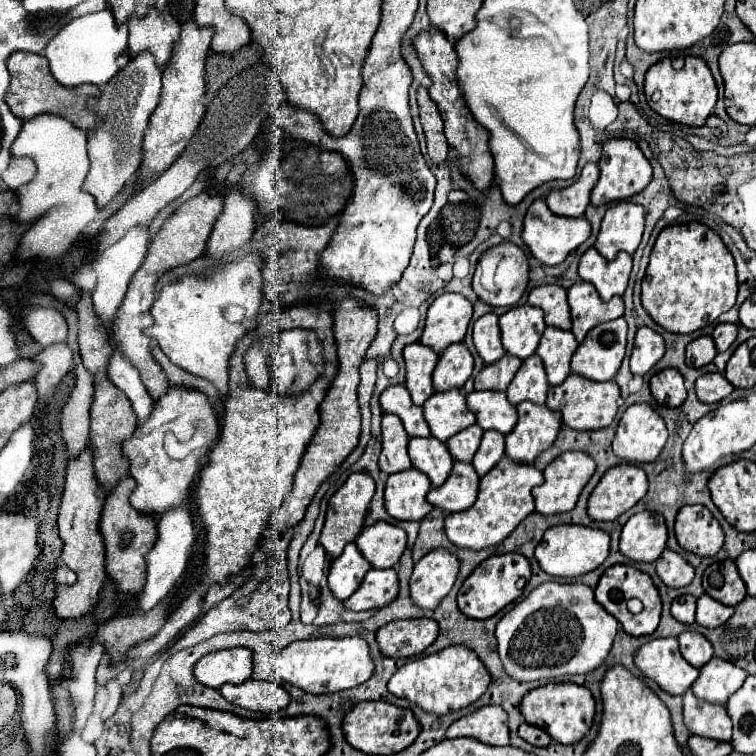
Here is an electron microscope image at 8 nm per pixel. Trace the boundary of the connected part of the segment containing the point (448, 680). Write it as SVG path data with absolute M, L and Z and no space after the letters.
M455 645L455 647L441 649L433 655L419 657L415 661L405 663L391 677L387 689L395 697L401 697L401 699L407 699L407 701L415 703L425 713L443 717L447 713L465 709L471 703L475 703L485 693L489 681L491 681L491 677L487 673L487 669L483 667L483 663L479 661L479 657L463 645Z

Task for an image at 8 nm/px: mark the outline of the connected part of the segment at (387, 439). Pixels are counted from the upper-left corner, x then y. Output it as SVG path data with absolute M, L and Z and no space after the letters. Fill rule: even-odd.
M385 413L381 419L381 431L383 431L383 449L379 455L379 469L385 473L407 471L407 467L411 467L411 461L407 455L409 437L399 417Z

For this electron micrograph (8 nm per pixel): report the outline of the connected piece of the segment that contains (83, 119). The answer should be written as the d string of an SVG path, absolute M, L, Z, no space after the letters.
M13 53L7 61L9 73L11 73L11 85L7 91L7 105L11 107L11 111L27 121L35 115L41 113L55 113L65 117L67 121L71 121L75 127L89 131L95 127L95 117L85 111L85 99L93 97L99 89L95 85L81 85L81 87L73 87L73 89L65 89L63 85L59 85L55 81L55 77L49 71L49 63L43 55L35 55L35 53Z

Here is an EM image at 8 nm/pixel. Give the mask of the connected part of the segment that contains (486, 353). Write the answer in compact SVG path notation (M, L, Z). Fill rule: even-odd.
M487 313L475 321L473 343L475 343L475 349L477 349L477 353L485 365L491 365L505 355L495 313Z

